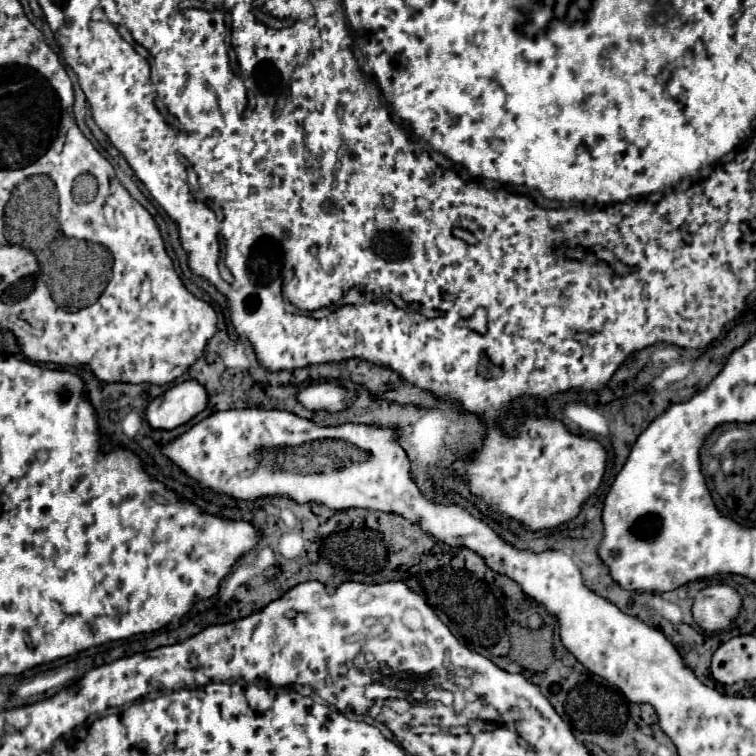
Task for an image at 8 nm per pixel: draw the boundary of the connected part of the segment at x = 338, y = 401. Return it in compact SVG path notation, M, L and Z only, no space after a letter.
M330 382L310 384L298 394L300 404L304 404L312 412L318 412L318 410L328 410L328 412L344 410L348 406L350 398L352 398L352 392L348 392L346 388L340 388L336 384L330 384Z

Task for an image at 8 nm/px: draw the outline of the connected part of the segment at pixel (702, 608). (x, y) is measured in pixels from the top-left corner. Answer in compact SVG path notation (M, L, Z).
M726 584L702 588L696 594L692 606L694 622L708 632L728 628L738 618L740 610L742 610L742 596L732 586Z

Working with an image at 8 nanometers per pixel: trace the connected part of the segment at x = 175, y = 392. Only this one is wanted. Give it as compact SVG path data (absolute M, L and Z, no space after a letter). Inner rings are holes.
M186 380L154 398L144 412L144 418L154 430L174 430L200 414L204 408L206 390L198 382Z

